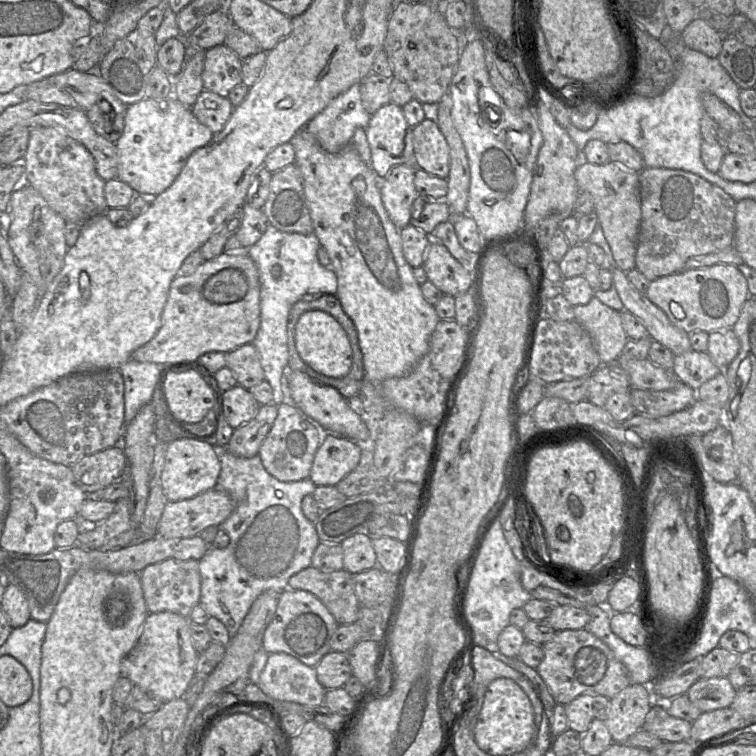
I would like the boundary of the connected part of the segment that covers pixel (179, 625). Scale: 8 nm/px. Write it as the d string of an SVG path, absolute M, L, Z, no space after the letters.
M174 612L148 613L135 647L122 660L122 675L163 703L181 698L196 673L198 652L192 644L190 621Z

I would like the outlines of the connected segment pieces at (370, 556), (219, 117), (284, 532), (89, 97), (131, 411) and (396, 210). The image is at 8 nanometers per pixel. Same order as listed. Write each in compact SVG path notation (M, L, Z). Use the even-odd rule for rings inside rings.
M354 534L345 539L341 546L344 552L344 569L351 574L358 574L377 566L373 541L368 534Z
M203 90L195 104L191 108L192 114L205 125L213 134L217 134L224 128L234 107L227 97Z
M226 447L219 449L221 472L215 488L225 491L234 501L232 514L219 528L227 532L230 542L225 548L209 547L198 561L201 575L199 605L209 614L220 620L232 638L242 625L254 601L264 592L280 594L288 589L290 577L311 566L312 556L321 543L315 524L310 522L302 511L302 499L313 495L316 485L310 478L300 481L282 482L269 474L259 455L251 458L237 457Z
M72 68L30 83L25 87L25 97L28 99L35 97L37 90L48 87L57 87L67 92L76 105L83 110L88 110L100 100L107 100L117 113L114 120L114 131L123 132L127 106L112 94L111 88L97 73L97 68L88 72L80 72Z
M129 359L119 368L124 380L124 423L127 425L139 410L154 400L160 364Z
M405 163L394 166L380 179L383 205L395 226L403 229L411 221L411 208L418 192L414 185L416 166Z

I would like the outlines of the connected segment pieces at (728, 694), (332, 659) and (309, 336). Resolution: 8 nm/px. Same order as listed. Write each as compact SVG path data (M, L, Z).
M713 677L697 680L686 695L703 713L730 707L736 692L727 677Z
M330 651L315 667L317 679L327 690L341 688L352 676L348 653Z
M320 310L304 312L295 328L295 343L302 360L315 372L332 378L343 378L351 370L352 348L343 327L330 314Z

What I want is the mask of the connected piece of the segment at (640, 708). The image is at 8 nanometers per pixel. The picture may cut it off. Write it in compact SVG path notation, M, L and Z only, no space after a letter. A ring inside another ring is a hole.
M630 684L610 699L608 715L604 722L613 743L623 743L642 729L653 703L650 687L643 684Z

